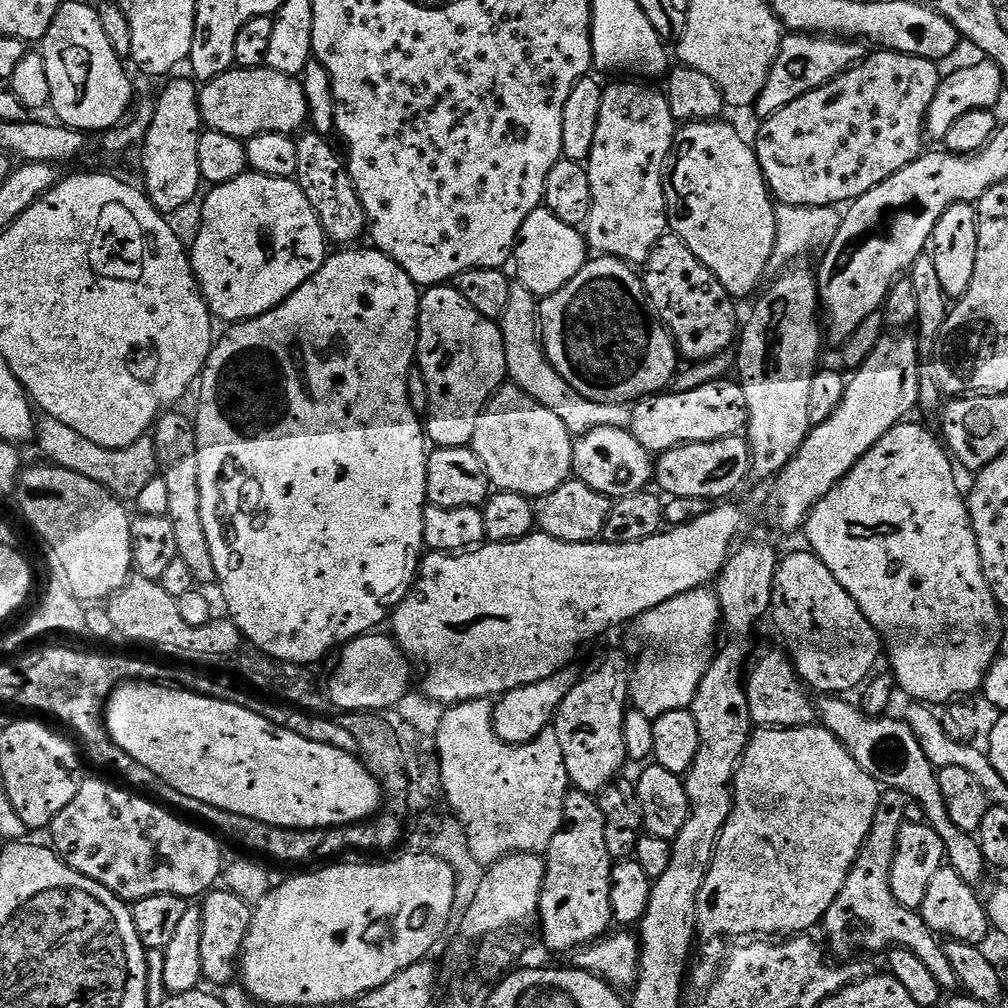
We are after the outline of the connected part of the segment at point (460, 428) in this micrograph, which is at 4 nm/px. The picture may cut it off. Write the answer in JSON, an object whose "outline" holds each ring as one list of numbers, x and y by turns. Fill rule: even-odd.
{"outline":[[432,286,421,295,420,317,416,331,416,360,428,387,426,436,438,448,466,448,474,438,474,426,489,400,500,391,508,375,506,346,500,325,486,318,462,298,455,286]]}

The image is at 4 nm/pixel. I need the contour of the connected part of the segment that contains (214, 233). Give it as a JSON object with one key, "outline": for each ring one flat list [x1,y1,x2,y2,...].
{"outline":[[249,170,244,175,231,180,228,184,215,185,211,191,212,193,208,197,206,197,207,195,203,197,203,200,205,200,204,209,200,212,200,233,196,236,196,245,191,245,190,248,192,269,196,274,196,280,200,283,200,288,204,291,204,296,207,298,208,309,212,311,213,317,217,321,239,322,253,320,270,310,274,310,282,302,286,302,286,298,290,298,290,294,294,294,294,290,298,290,303,286,322,267,326,259,324,227,321,226,319,218,316,217,316,212,310,206,306,194,302,194,300,185,292,178,283,180,277,176,267,176,261,172]]}

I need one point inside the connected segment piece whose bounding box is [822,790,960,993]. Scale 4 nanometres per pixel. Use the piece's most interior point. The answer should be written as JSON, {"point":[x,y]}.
{"point":[866,917]}

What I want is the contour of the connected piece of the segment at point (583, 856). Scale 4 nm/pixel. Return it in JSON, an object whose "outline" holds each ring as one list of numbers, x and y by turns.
{"outline":[[569,791,564,799,564,827,554,834,546,849,544,889,538,913,544,944,550,951,571,953,599,940,613,927,613,865,614,857,606,850,606,822,599,803,589,793]]}

